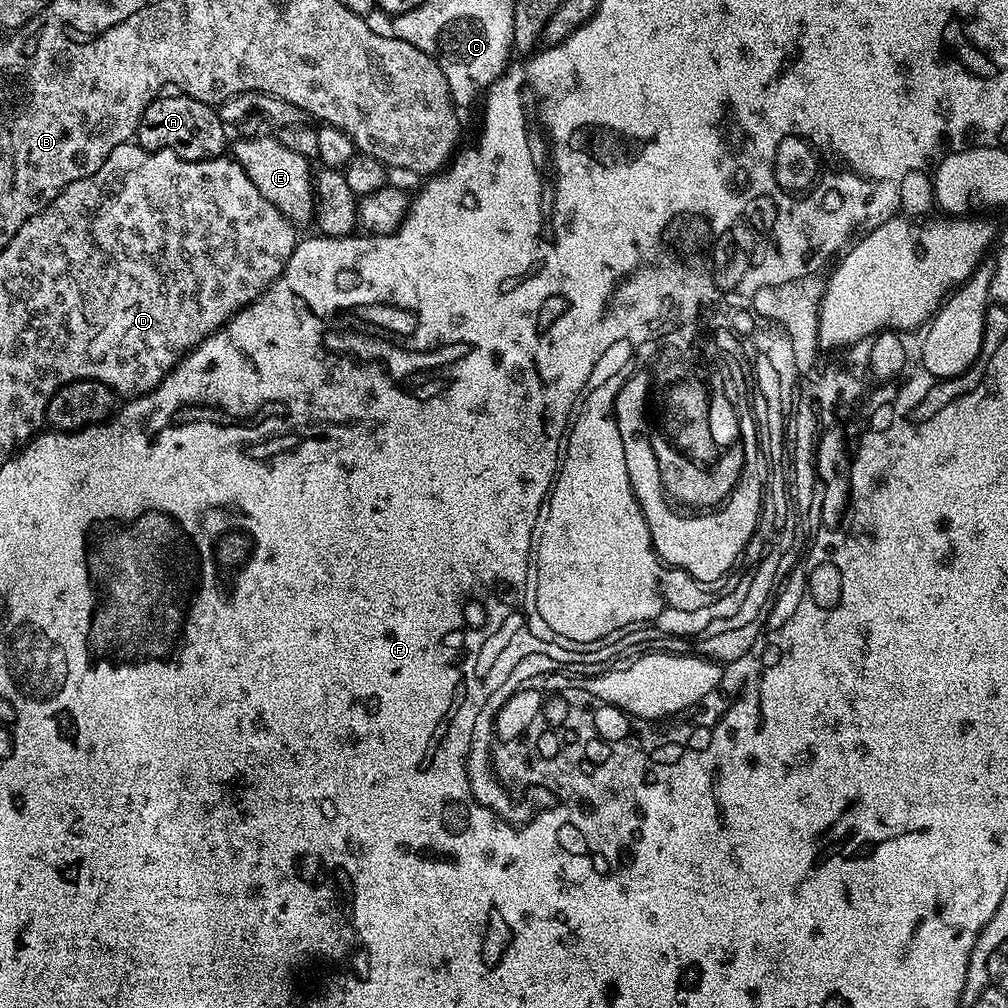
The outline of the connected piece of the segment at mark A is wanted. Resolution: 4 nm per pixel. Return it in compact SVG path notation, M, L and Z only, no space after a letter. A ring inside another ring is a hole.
M161 94L150 102L150 106L146 106L140 119L140 129L135 135L140 147L147 152L173 152L183 160L215 160L223 157L229 140L224 133L226 125L220 120L219 111L193 96L168 95Z

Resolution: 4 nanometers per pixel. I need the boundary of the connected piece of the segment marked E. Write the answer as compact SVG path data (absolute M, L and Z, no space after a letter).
M272 134L248 136L234 144L230 148L231 155L242 166L246 178L254 182L258 194L262 194L262 198L266 198L266 202L270 202L270 206L278 209L293 225L301 226L307 220L309 223L314 216L314 176L311 171L308 173L309 157L290 150Z

